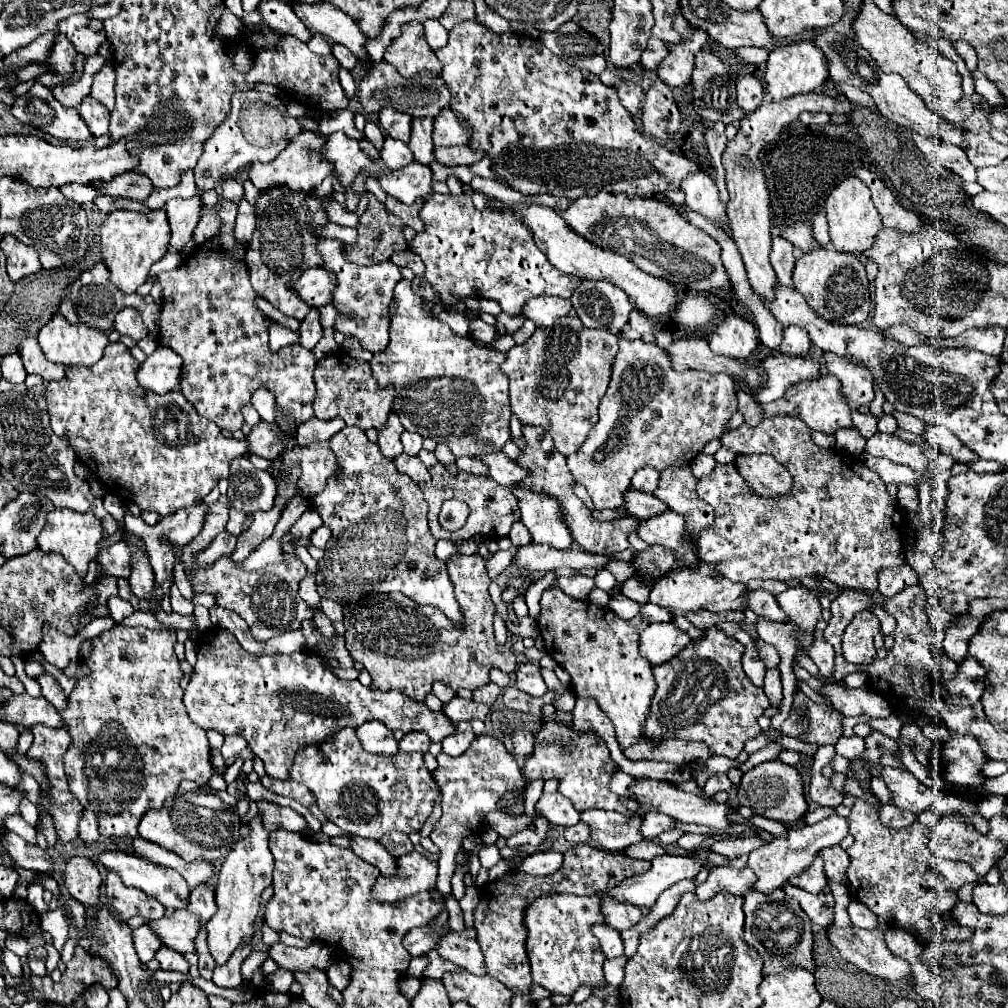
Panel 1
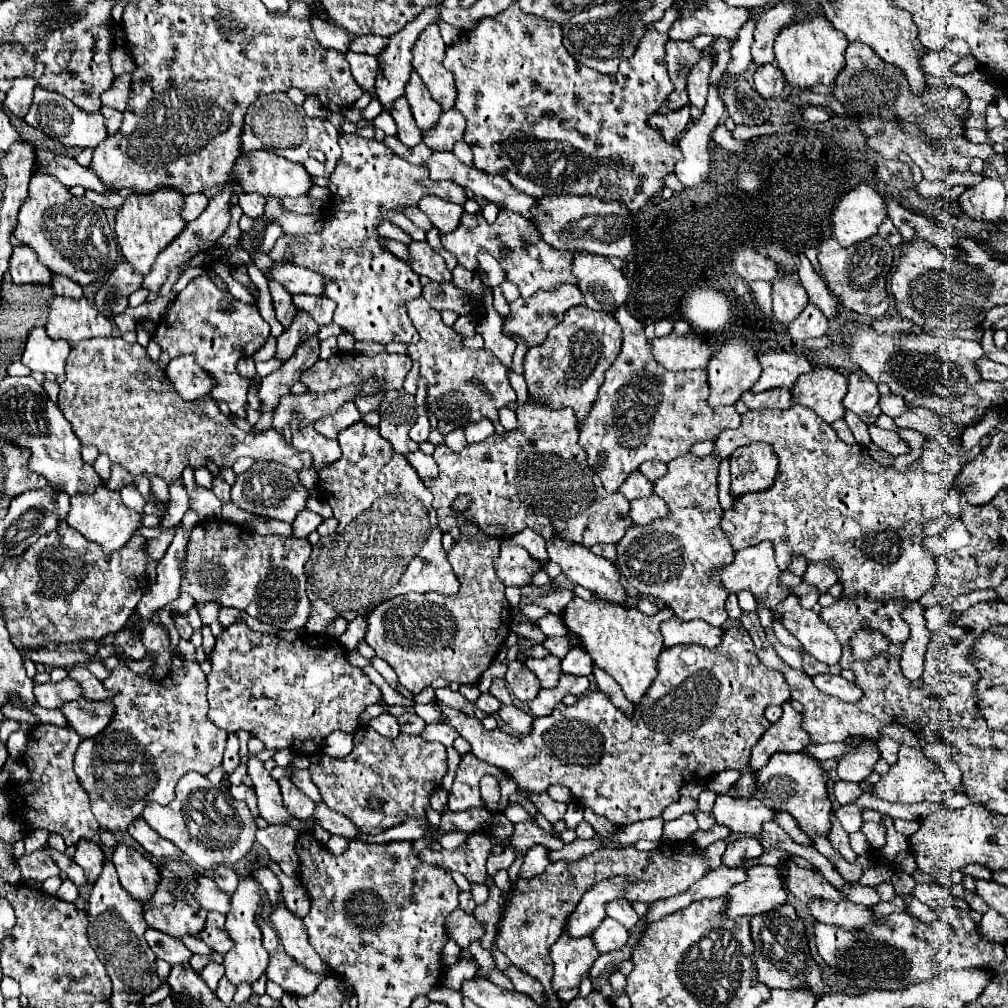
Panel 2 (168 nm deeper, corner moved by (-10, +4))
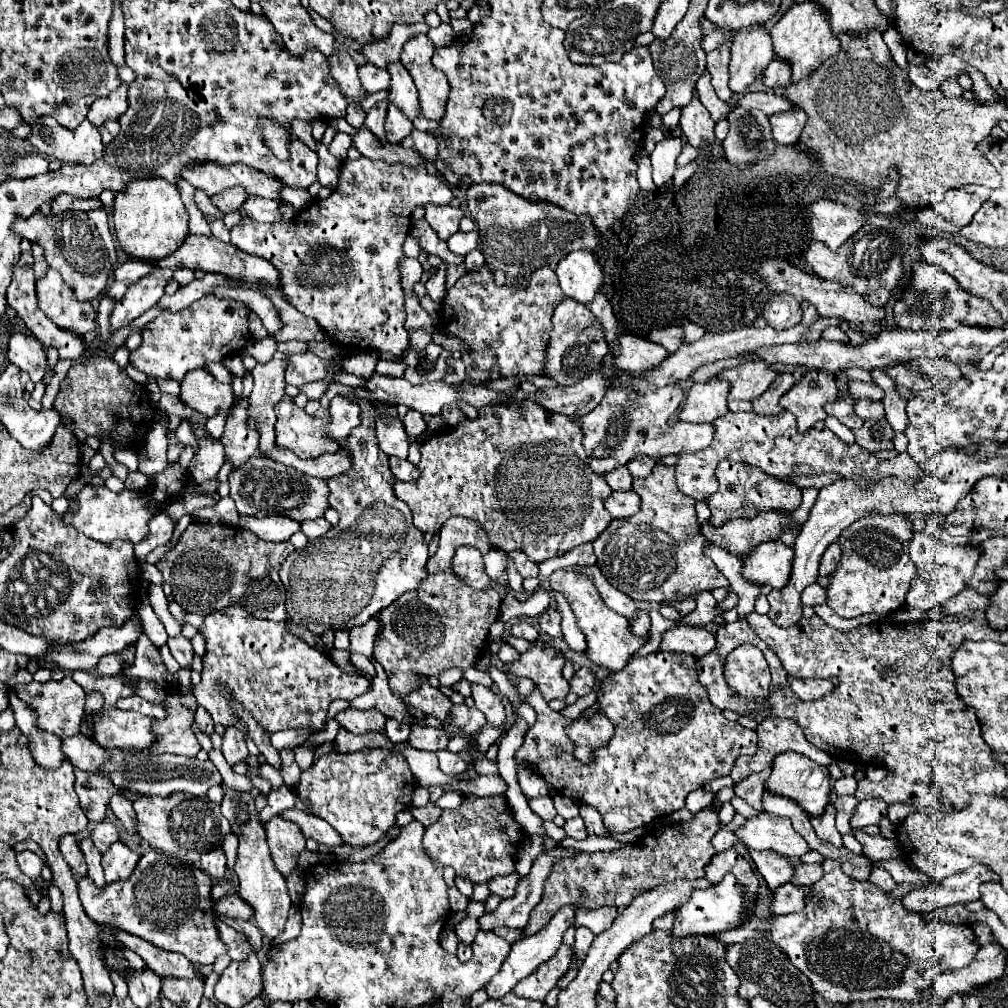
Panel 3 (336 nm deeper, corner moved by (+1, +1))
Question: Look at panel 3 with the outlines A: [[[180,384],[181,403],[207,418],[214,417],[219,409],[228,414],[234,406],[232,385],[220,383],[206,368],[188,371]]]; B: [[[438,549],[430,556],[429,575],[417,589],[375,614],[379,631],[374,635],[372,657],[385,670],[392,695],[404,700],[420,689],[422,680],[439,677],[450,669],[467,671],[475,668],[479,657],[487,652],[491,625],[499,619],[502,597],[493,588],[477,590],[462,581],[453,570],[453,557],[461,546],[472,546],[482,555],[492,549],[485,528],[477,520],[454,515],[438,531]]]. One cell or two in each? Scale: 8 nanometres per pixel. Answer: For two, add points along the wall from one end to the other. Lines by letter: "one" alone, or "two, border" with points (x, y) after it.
A: one
B: one

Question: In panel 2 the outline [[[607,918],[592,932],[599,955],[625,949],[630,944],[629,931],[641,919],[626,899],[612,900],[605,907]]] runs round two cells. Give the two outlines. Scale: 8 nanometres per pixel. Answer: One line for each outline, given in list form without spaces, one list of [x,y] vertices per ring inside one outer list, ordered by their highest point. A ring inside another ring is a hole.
[[[626,899],[612,900],[605,907],[607,917],[620,922],[621,926],[630,931],[639,924],[641,919],[632,908],[632,904]]]
[[[609,917],[604,918],[600,926],[592,932],[591,938],[599,950],[599,955],[625,949],[631,942],[627,928]]]

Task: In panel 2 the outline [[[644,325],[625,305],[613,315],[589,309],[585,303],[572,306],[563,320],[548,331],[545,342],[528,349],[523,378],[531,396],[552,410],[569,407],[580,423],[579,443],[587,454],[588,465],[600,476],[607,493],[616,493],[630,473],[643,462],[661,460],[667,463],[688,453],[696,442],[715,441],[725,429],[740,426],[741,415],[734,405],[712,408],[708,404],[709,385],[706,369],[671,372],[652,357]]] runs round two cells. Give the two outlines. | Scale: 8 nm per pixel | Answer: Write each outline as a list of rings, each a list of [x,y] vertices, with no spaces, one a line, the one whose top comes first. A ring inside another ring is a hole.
[[[585,303],[572,306],[563,320],[548,331],[545,342],[528,349],[523,378],[531,396],[552,410],[569,407],[582,424],[596,402],[605,372],[616,361],[622,344],[622,330],[613,315],[589,309]]]
[[[625,305],[619,306],[613,318],[620,324],[622,344],[616,361],[605,372],[603,386],[596,402],[584,418],[579,429],[579,443],[587,454],[588,465],[600,476],[607,493],[616,493],[630,473],[639,470],[643,462],[661,460],[667,463],[688,453],[696,442],[715,441],[725,429],[740,426],[741,415],[734,405],[712,408],[708,404],[709,385],[706,369],[671,372],[660,366],[652,357],[649,340],[644,334],[644,325],[638,322]]]

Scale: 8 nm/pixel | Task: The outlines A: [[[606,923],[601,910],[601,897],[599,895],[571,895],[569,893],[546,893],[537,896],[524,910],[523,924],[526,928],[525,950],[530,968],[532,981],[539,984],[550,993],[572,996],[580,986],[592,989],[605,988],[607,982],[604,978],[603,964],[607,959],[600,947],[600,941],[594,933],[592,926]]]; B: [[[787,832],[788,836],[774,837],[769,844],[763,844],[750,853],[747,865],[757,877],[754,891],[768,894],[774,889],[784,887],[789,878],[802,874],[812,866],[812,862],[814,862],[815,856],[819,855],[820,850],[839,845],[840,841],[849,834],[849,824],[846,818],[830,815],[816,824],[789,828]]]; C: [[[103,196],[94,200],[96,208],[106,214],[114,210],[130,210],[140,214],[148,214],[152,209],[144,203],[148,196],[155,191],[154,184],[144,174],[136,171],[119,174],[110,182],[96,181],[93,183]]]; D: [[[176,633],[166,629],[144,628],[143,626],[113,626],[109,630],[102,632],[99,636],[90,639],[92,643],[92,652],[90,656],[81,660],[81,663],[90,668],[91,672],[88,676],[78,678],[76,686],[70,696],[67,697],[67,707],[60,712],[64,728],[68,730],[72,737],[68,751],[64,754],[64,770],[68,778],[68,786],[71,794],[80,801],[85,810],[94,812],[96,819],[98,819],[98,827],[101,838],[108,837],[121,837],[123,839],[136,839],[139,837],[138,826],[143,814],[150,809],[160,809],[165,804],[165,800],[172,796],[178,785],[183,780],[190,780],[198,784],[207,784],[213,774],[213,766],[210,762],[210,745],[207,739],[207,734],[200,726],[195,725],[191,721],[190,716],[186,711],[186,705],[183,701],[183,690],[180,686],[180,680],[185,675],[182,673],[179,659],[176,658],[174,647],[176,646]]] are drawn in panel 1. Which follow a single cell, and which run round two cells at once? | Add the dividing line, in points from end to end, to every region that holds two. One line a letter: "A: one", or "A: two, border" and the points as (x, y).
A: one
B: one
C: two, border (103, 195), (130, 197), (143, 202)
D: one

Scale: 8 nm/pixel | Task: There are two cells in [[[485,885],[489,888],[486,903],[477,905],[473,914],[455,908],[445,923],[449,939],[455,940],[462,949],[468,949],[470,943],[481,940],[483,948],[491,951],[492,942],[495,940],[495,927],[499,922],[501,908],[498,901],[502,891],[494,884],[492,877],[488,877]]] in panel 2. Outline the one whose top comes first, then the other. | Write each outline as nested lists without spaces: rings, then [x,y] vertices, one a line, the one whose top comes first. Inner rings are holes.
[[[488,877],[486,886],[489,888],[489,897],[486,903],[477,905],[474,909],[475,916],[479,917],[482,923],[485,923],[486,933],[481,938],[481,944],[484,949],[491,951],[492,942],[495,940],[495,927],[499,922],[499,906],[498,901],[502,896],[502,891],[498,889],[498,886],[494,884],[494,879]]]
[[[455,908],[449,915],[445,929],[449,939],[455,940],[462,949],[468,949],[470,943],[481,940],[486,933],[485,923],[475,914],[467,914],[461,908]]]

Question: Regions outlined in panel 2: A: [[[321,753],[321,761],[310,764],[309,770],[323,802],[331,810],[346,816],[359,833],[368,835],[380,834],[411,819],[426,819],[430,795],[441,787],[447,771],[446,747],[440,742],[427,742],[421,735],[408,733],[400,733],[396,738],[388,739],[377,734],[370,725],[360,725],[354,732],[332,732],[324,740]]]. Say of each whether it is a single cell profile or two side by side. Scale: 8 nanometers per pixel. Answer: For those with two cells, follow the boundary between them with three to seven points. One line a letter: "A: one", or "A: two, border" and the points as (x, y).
A: two, border (357, 730), (353, 737), (353, 746), (347, 754), (342, 757), (323, 755)

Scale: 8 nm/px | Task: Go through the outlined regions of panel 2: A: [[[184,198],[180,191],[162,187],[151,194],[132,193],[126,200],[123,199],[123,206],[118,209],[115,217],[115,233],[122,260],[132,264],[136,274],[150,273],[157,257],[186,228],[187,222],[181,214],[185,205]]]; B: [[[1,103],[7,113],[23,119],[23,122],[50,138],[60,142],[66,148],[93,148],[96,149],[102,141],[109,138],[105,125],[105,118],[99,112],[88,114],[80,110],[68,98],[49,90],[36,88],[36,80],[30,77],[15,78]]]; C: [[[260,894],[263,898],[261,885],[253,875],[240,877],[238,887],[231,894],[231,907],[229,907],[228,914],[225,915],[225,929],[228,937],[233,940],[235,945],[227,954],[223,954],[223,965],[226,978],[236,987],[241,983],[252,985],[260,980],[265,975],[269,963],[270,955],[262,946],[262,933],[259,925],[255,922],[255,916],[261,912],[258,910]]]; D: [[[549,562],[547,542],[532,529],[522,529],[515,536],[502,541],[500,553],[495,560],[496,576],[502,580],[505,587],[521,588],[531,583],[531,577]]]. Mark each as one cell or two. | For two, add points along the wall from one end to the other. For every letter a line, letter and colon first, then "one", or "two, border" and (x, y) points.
A: one
B: two, border (36, 88), (32, 92), (31, 105), (23, 119)
C: one
D: two, border (504, 541), (508, 544), (519, 545), (543, 565)

